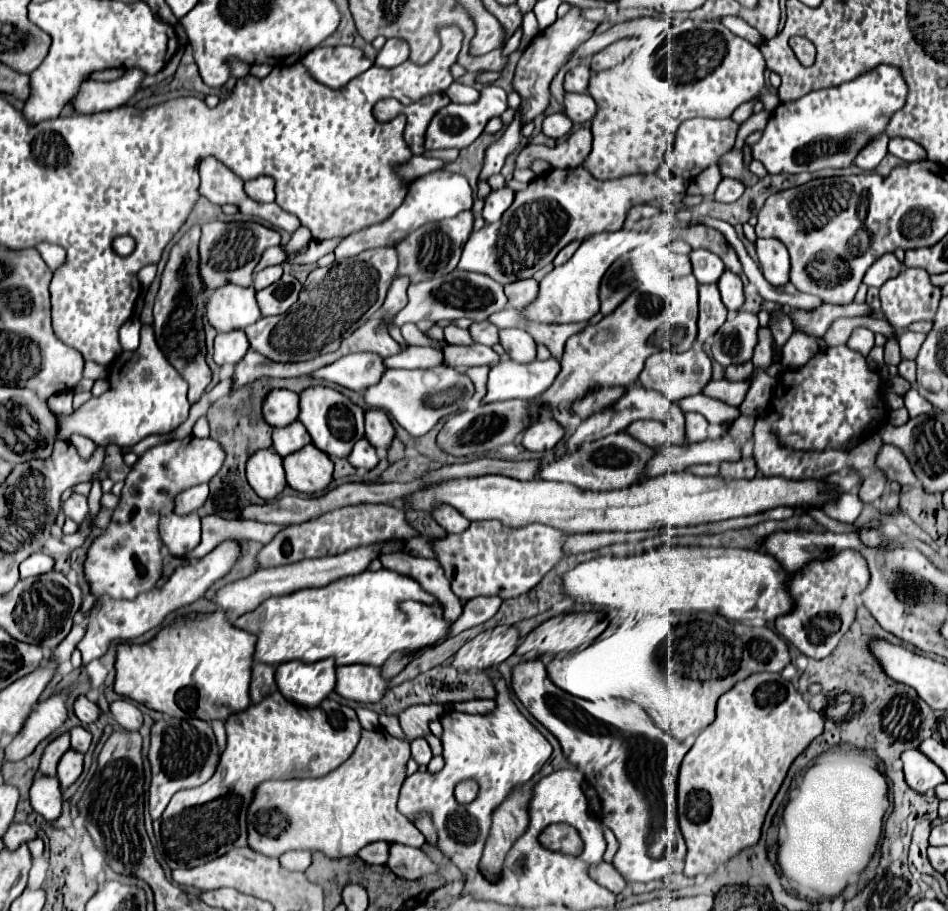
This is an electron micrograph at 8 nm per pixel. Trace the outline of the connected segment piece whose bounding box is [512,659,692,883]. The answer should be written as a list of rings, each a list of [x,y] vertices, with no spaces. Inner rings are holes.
[[[540,659],[524,661],[512,671],[512,689],[516,697],[524,703],[524,707],[550,731],[562,745],[566,759],[578,765],[586,781],[598,791],[604,803],[604,825],[610,827],[620,841],[620,849],[612,861],[612,865],[620,871],[620,875],[628,881],[660,881],[666,875],[674,873],[680,863],[686,859],[686,843],[678,827],[676,819],[676,783],[678,783],[678,769],[684,755],[692,747],[692,739],[680,743],[672,735],[664,733],[656,727],[648,715],[634,703],[624,699],[610,699],[606,703],[592,703],[570,693],[558,689],[550,677],[546,667]]]

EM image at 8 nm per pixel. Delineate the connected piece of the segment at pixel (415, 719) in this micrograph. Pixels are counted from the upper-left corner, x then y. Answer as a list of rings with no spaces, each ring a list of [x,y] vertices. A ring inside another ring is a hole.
[[[418,705],[402,711],[398,717],[406,737],[414,739],[414,737],[424,737],[430,731],[428,723],[434,719],[440,719],[444,711],[446,711],[444,705]]]

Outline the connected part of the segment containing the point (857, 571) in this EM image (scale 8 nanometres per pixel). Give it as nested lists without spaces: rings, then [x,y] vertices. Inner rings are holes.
[[[844,549],[830,559],[816,559],[806,563],[790,579],[788,591],[792,593],[794,609],[776,619],[776,631],[786,641],[794,643],[806,657],[824,659],[828,657],[842,635],[850,631],[856,617],[856,597],[868,587],[870,571],[868,561],[860,551]]]

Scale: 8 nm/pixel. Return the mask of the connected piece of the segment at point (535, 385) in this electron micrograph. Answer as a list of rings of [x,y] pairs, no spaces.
[[[550,357],[546,361],[516,363],[502,361],[490,367],[490,377],[486,385],[486,395],[482,403],[508,401],[508,399],[538,399],[556,379],[560,371],[560,361]]]

